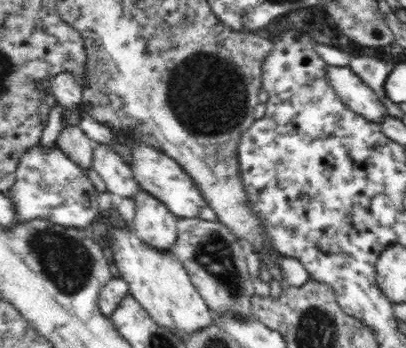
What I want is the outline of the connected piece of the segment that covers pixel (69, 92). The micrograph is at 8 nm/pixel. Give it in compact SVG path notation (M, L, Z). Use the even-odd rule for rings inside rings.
M61 71L58 75L50 78L50 92L54 96L54 100L59 105L63 105L64 110L68 110L68 120L63 123L63 127L69 125L79 125L80 108L82 104L82 89L77 83L75 75L69 71Z

